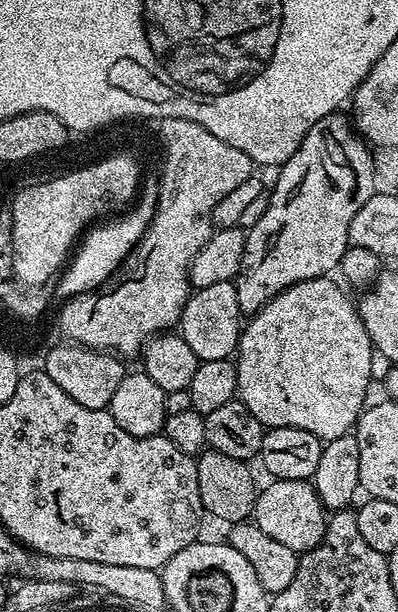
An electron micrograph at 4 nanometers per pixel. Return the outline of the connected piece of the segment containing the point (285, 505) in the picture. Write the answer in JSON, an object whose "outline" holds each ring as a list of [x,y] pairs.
{"outline":[[[273,479],[258,490],[251,522],[259,525],[267,537],[279,541],[279,545],[287,545],[287,549],[302,553],[320,545],[327,526],[327,508],[310,480]]]}

